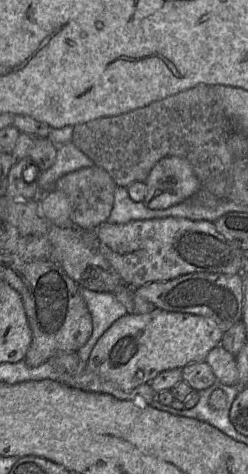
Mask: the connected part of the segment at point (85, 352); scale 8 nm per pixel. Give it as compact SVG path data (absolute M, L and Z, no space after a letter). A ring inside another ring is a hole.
M79 286L79 292L91 314L93 331L87 342L77 350L77 354L83 361L88 361L99 338L116 320L128 313L111 292L93 291L83 286Z

